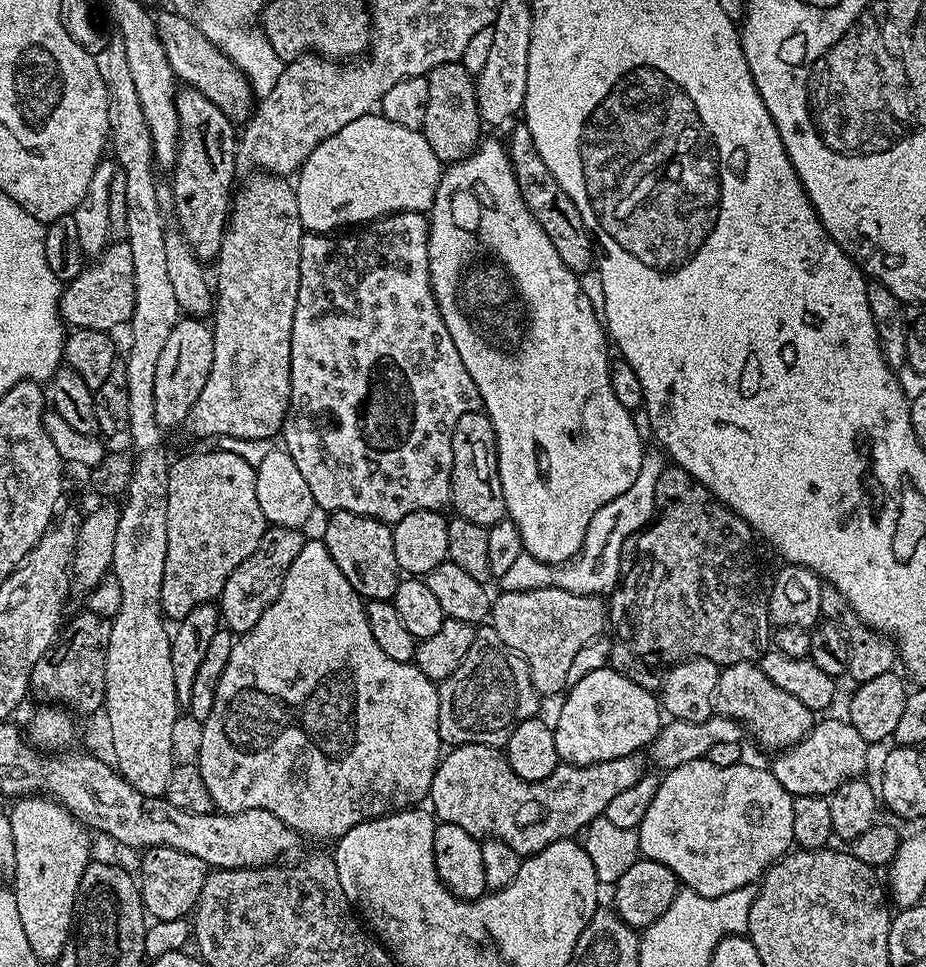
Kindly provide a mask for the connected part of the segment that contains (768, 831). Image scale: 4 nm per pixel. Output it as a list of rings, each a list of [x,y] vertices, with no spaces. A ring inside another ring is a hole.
[[[705,758],[667,769],[658,786],[658,794],[654,794],[654,802],[650,802],[650,810],[646,810],[646,818],[642,818],[638,829],[639,855],[645,860],[662,862],[683,887],[706,898],[718,898],[730,894],[730,890],[755,885],[769,866],[793,847],[792,798],[772,771],[767,767],[755,768],[747,762],[714,766],[714,762]]]

